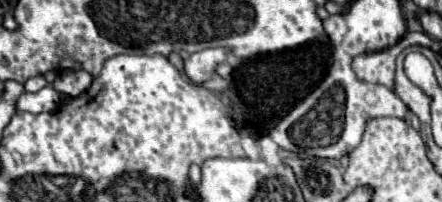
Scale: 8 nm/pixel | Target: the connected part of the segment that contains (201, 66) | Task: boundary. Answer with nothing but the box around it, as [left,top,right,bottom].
[184,49,228,85]

